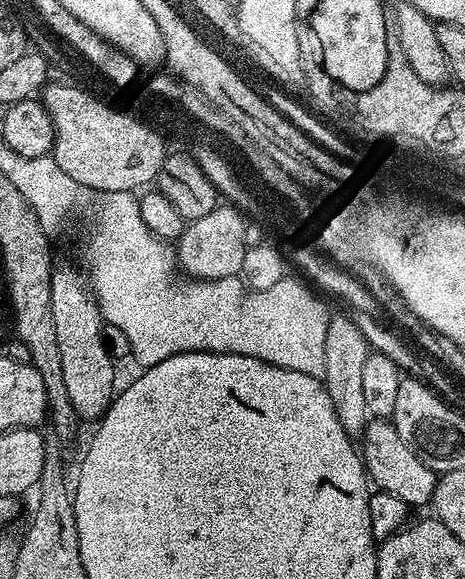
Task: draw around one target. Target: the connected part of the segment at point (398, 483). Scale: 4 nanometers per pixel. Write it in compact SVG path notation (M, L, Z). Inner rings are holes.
M383 418L368 419L367 429L361 440L362 443L365 442L361 446L363 466L367 470L370 483L378 491L396 495L410 506L430 505L434 501L437 473L429 466L425 466L425 462L421 462L421 458L417 458L417 454L413 454L413 450L408 444L401 442L394 423Z

